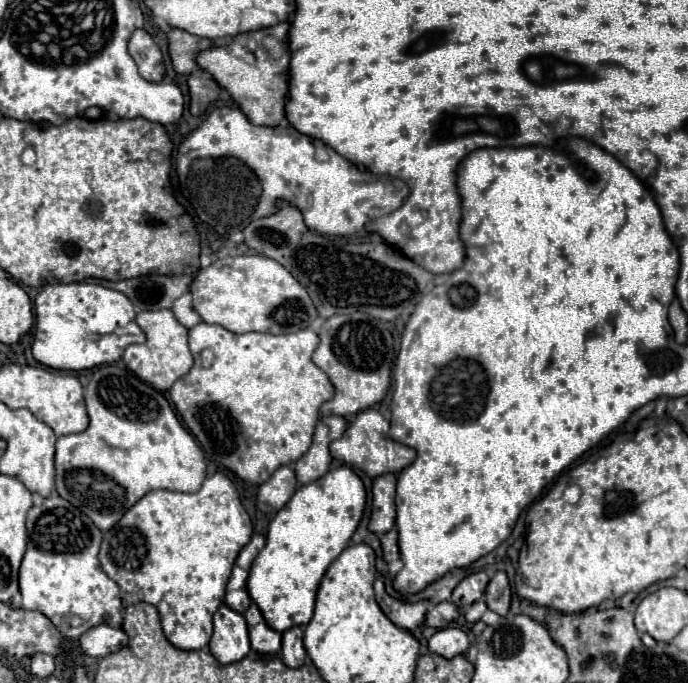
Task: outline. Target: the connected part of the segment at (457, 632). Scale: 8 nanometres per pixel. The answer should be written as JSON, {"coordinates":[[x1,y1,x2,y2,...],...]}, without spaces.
{"coordinates":[[446,627,446,629,440,629,436,631,430,641,428,641,428,649,432,653,438,653,446,659,452,659,454,655,458,653,464,653,468,649,468,637,462,629,458,627]]}

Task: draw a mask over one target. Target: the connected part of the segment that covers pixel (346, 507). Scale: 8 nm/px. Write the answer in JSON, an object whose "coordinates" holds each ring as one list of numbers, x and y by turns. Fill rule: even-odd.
{"coordinates":[[342,465,318,481,300,485,270,521,266,545,254,559,248,577,248,593,270,627,282,633,290,627,306,627,310,623,318,585,328,565,348,547,364,507,364,483,348,465]]}

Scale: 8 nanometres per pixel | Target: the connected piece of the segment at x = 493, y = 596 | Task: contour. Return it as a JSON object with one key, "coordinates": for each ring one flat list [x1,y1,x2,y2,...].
{"coordinates":[[498,571,490,583,488,583,488,589,484,593,484,599,486,599,486,605,488,609,492,609,494,613,498,615,508,615,510,611,510,597,512,597,512,589,510,589,510,583,508,583,508,577,506,577,506,571]]}

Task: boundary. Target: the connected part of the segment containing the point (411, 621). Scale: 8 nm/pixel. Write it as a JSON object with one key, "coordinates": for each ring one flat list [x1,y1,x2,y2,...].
{"coordinates":[[378,577,374,581,374,591,376,591,376,601,380,605,380,609,384,611,384,615,398,627,402,629,416,629,420,627,420,623,424,623,424,615,428,610,428,602,420,601,417,603,409,603,392,599,386,591,384,591,384,581,382,577]]}

